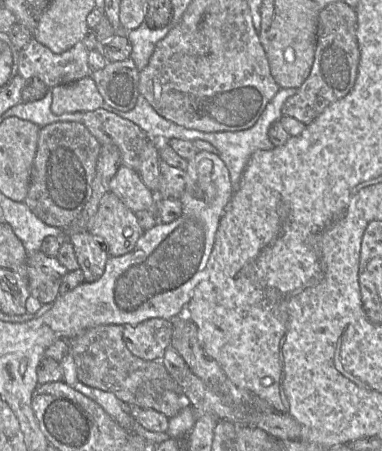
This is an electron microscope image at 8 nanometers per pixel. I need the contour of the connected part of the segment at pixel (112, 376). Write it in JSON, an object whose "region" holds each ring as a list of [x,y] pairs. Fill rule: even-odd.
{"region":[[[103,324],[90,327],[68,340],[77,378],[83,384],[114,394],[120,401],[142,408],[154,408],[169,419],[191,406],[162,360],[144,360],[133,355],[123,340],[123,326]]]}

